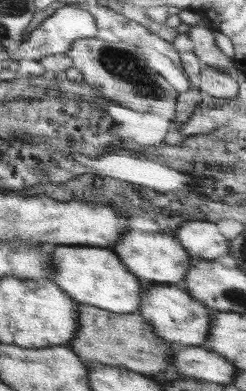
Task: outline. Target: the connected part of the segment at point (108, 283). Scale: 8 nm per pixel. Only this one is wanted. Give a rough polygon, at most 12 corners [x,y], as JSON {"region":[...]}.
{"region":[[57,247],[53,277],[81,305],[137,313],[149,283],[117,252]]}

